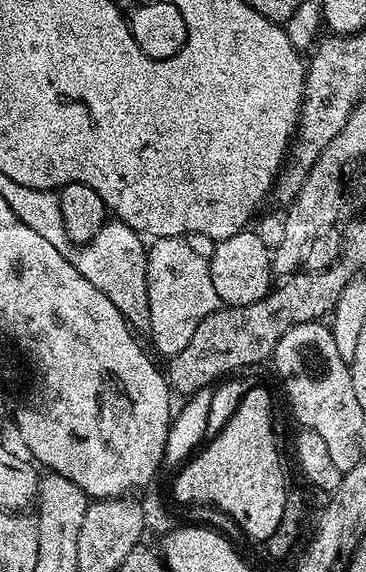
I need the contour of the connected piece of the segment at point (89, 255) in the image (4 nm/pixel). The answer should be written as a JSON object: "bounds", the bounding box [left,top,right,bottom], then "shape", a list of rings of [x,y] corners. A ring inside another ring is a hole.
{"bounds":[71,220,151,335],"shape":[[[109,220],[98,227],[85,243],[86,246],[79,247],[71,254],[73,267],[88,282],[95,284],[95,288],[99,288],[99,292],[103,292],[103,296],[115,304],[115,308],[119,308],[126,322],[138,335],[148,335],[151,312],[147,304],[147,250],[142,237],[127,224]]]}

